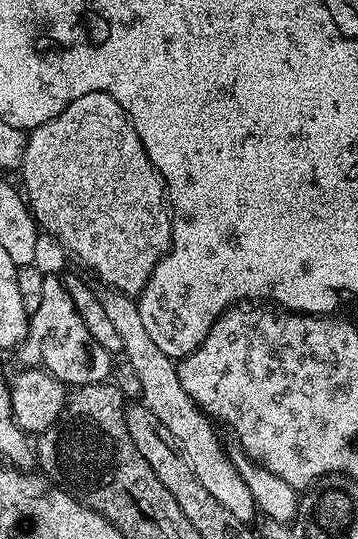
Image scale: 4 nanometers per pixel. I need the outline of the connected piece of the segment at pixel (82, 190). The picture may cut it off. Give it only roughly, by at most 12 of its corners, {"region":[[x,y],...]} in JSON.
{"region":[[112,99],[28,132],[38,228],[140,296],[167,189]]}

